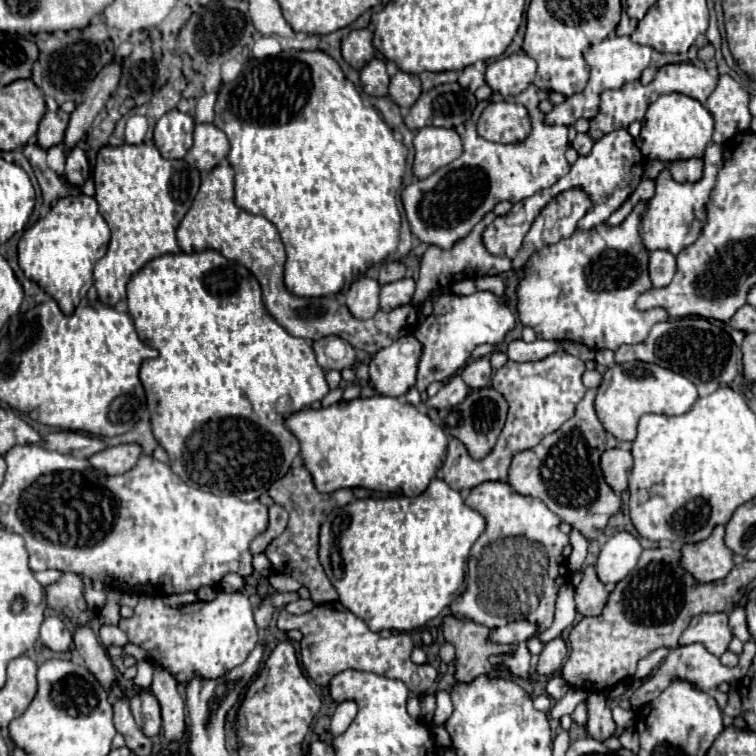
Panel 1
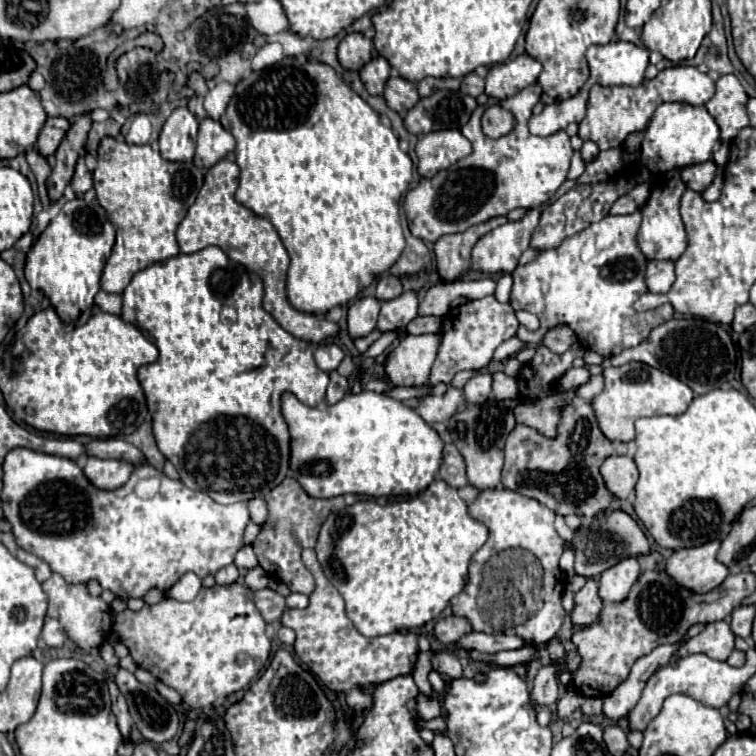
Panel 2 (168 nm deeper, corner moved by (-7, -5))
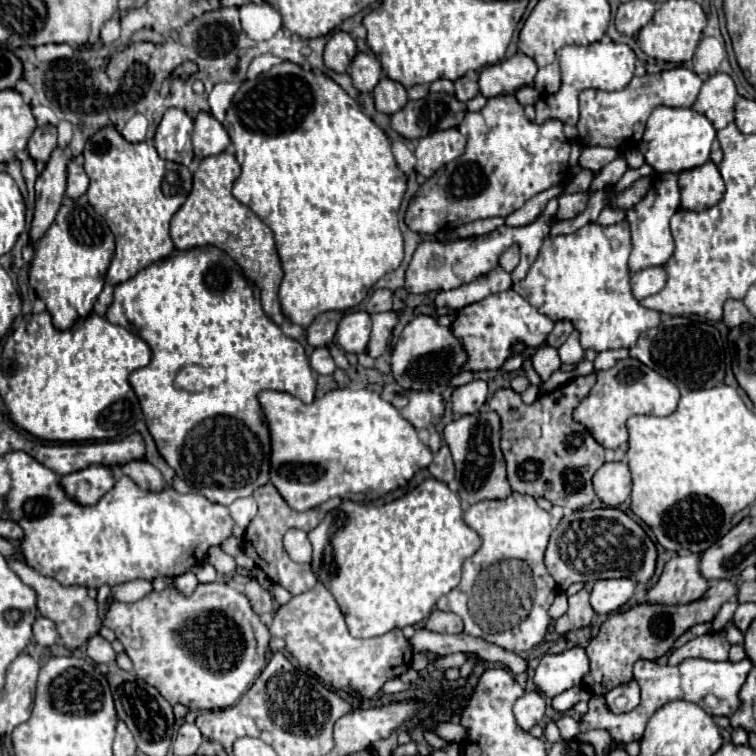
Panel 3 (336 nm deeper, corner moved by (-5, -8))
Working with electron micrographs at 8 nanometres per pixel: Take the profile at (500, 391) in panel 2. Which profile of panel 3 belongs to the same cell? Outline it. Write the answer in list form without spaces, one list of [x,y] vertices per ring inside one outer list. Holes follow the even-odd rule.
[[[625,348],[599,352],[594,360],[593,373],[573,378],[545,396],[537,396],[531,406],[525,406],[513,388],[499,388],[493,394],[489,406],[501,416],[501,450],[507,462],[507,480],[513,492],[545,498],[567,510],[583,510],[591,506],[595,500],[591,478],[605,464],[605,448],[597,444],[587,428],[573,418],[573,410],[595,386],[597,372],[613,367],[627,356],[629,352]]]

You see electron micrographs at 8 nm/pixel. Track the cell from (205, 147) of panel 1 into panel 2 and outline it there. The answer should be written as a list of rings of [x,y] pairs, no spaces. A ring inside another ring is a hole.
[[[205,117],[199,123],[199,137],[195,149],[195,165],[197,167],[213,167],[217,161],[225,159],[227,153],[235,149],[235,137],[221,127],[219,121]]]

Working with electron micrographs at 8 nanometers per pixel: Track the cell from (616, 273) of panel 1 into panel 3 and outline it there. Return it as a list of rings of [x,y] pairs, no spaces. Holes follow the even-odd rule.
[[[583,226],[573,234],[547,238],[527,276],[513,288],[553,322],[573,322],[585,350],[633,348],[639,334],[659,324],[659,312],[647,310],[635,300],[627,266],[629,254],[631,242],[613,242],[607,226]]]

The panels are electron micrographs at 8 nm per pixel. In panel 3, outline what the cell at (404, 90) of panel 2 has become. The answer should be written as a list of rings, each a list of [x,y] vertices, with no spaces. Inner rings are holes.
[[[381,78],[373,90],[373,96],[375,96],[375,108],[385,114],[395,114],[409,100],[407,90],[391,78]]]

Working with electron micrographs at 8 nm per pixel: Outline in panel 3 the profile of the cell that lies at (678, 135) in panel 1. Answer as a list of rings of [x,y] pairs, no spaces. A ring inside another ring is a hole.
[[[659,106],[653,110],[653,114],[647,120],[647,128],[645,128],[643,140],[639,142],[639,150],[643,152],[645,162],[655,172],[679,174],[683,170],[691,170],[709,160],[709,152],[711,152],[715,134],[717,132],[705,114],[701,114],[693,108]]]

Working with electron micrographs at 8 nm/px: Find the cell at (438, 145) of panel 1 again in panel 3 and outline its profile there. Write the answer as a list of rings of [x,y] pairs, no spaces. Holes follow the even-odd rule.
[[[457,128],[439,130],[435,134],[419,138],[415,148],[415,158],[417,158],[415,172],[425,178],[431,178],[439,168],[459,158],[465,152],[465,146],[467,138]]]

